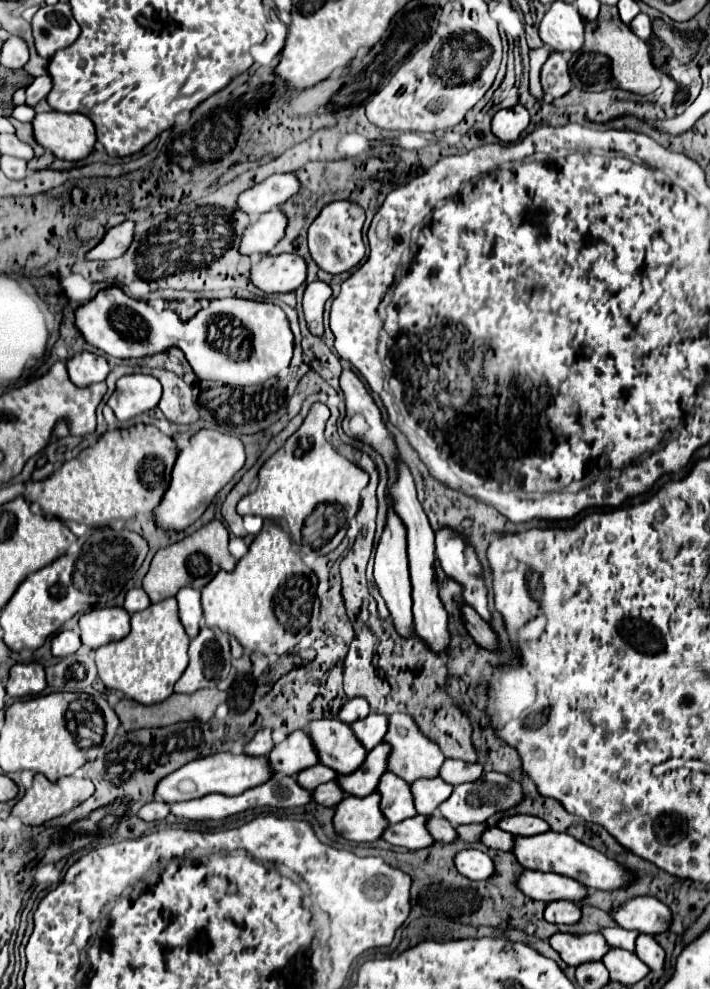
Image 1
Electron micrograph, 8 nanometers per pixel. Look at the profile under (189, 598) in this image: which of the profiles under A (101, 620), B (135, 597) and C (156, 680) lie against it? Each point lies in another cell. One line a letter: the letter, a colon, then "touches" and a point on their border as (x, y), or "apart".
A: apart
B: apart
C: touches (179, 618)

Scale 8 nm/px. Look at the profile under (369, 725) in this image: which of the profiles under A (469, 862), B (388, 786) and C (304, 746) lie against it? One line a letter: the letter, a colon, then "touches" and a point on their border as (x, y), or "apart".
A: apart
B: apart
C: apart

